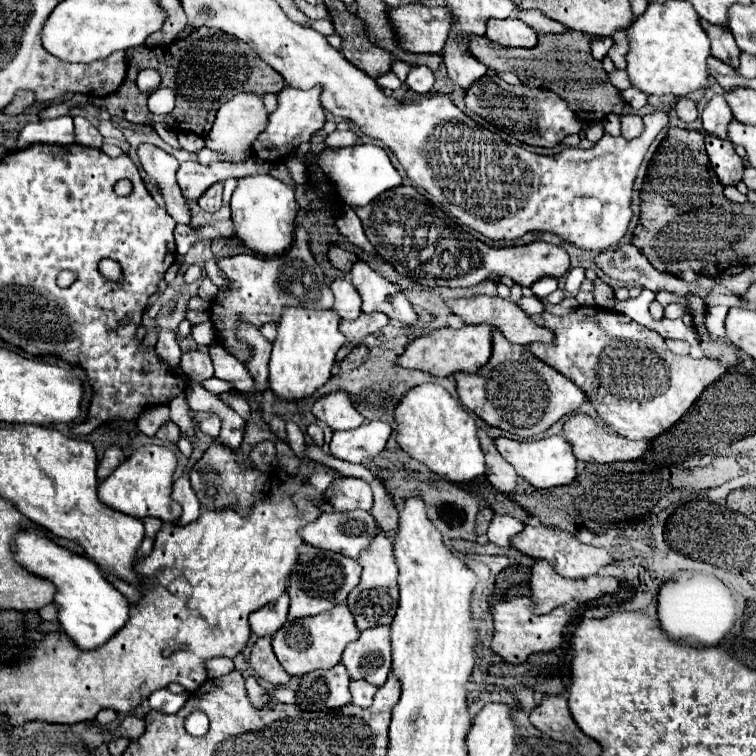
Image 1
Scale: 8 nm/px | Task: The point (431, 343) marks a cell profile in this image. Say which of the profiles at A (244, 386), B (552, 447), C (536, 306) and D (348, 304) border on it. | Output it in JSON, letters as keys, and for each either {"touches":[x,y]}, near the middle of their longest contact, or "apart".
{"A":"apart","B":"apart","C":"apart","D":"apart"}

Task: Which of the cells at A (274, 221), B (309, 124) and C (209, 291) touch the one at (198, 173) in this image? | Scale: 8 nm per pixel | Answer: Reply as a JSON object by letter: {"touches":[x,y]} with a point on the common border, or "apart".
{"A":{"touches":[253,174]},"B":{"touches":[261,158]},"C":"apart"}

